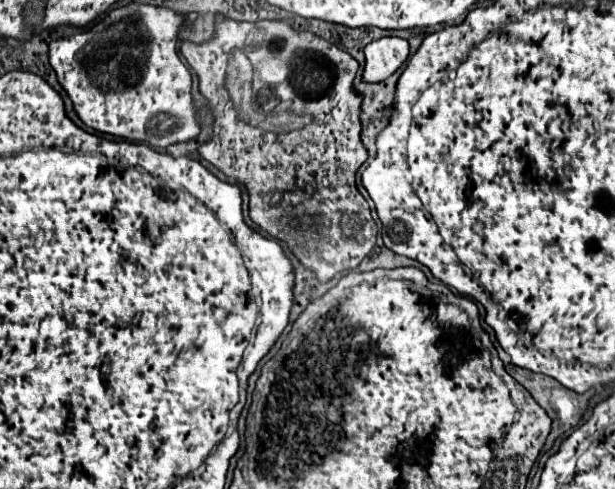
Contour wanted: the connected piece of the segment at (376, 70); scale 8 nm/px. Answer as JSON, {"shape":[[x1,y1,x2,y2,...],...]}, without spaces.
{"shape":[[380,37,364,47,364,81,378,83,390,77,408,59,408,41,400,37]]}

